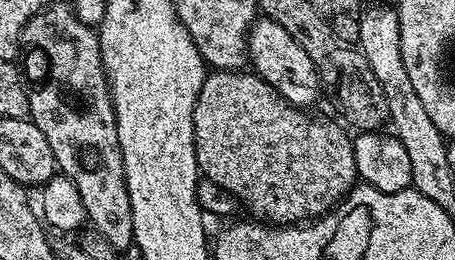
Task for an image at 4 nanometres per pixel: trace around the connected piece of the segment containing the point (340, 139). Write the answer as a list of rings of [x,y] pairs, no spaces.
[[[215,70],[204,77],[193,112],[200,175],[239,198],[240,203],[248,206],[255,213],[252,215],[264,223],[303,224],[314,220],[338,207],[357,182],[352,139],[348,131],[335,122],[314,118],[306,109],[290,106],[254,72]]]

